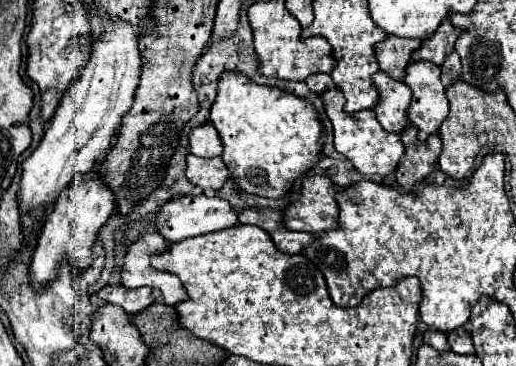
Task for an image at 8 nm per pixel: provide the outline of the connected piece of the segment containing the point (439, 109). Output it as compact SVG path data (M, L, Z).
M414 62L408 66L404 84L408 84L414 94L410 120L418 128L418 138L426 142L428 136L438 132L450 112L450 102L440 82L440 68L428 62Z

